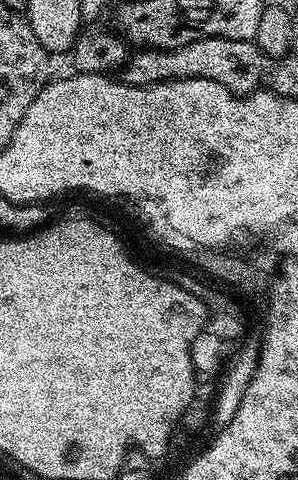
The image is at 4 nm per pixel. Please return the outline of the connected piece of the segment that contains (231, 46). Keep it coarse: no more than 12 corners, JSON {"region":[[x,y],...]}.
{"region":[[199,37],[133,52],[126,85],[214,79],[231,93],[261,88],[255,41]]}

